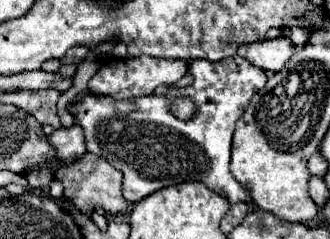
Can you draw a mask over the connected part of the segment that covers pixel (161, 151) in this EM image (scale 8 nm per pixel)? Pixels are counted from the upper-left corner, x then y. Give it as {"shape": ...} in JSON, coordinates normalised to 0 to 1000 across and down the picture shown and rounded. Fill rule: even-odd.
{"shape":[[[733,238],[661,264],[588,247],[582,322],[582,356],[509,364],[497,406],[455,397],[400,423],[352,423],[267,389],[255,414],[224,423],[212,473],[255,548],[261,623],[370,715],[370,816],[382,841],[412,849],[491,782],[600,757],[679,816],[703,858],[727,841],[758,858],[764,824],[739,808],[739,782],[715,766],[697,724],[697,598],[715,506],[812,322]],[[527,406],[582,406],[594,423],[600,473],[582,506],[539,506],[515,473],[509,439]]]}

